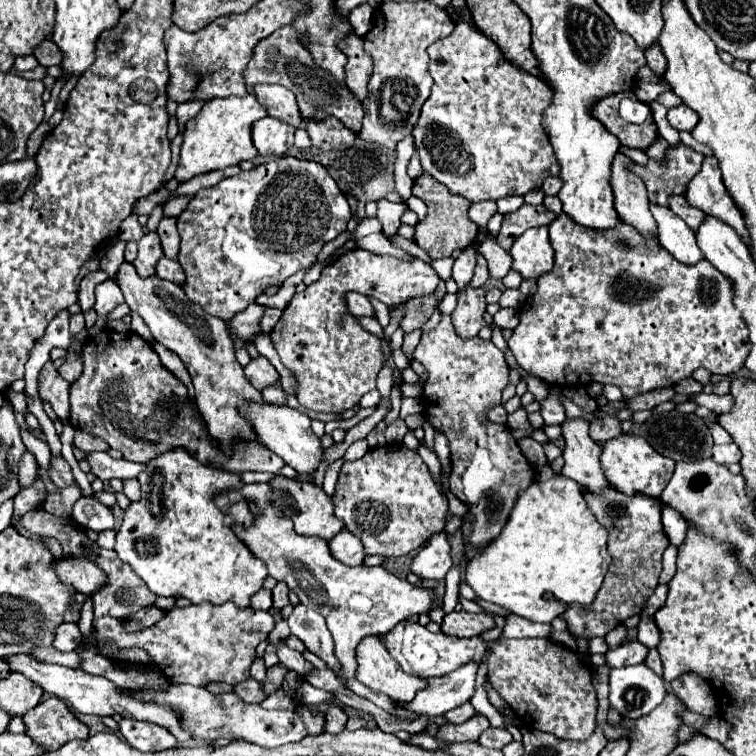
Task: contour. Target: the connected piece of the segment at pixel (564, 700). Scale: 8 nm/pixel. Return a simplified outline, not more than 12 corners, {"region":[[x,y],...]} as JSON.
{"region":[[503,639],[489,677],[517,717],[593,735],[591,669],[549,639]]}

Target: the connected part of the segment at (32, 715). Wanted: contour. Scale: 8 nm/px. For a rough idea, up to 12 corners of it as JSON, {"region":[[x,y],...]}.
{"region":[[57,697],[25,717],[25,733],[55,751],[89,729]]}

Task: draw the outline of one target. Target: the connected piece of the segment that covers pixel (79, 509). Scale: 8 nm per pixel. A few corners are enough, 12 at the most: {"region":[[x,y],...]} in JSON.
{"region":[[89,497],[73,505],[78,525],[95,532],[113,529],[112,511]]}

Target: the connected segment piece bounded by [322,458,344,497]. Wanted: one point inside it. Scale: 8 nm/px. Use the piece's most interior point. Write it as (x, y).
(332, 472)

